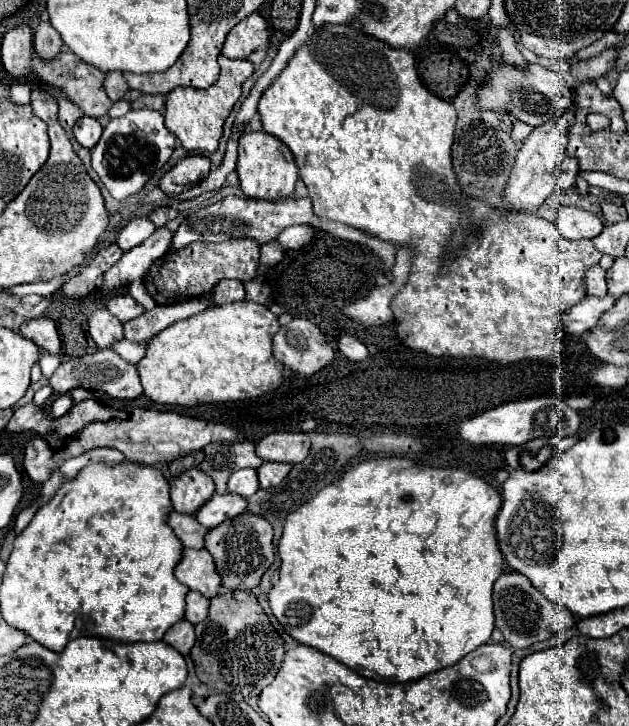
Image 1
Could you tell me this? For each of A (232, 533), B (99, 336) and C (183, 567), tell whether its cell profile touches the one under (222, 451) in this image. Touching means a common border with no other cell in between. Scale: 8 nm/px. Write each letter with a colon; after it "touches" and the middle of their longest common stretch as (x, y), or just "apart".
A: apart
B: apart
C: apart

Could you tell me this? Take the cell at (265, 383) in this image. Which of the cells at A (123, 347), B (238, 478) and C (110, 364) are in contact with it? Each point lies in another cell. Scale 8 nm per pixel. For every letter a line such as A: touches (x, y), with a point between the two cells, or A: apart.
A: touches (143, 355)
B: apart
C: touches (139, 378)

